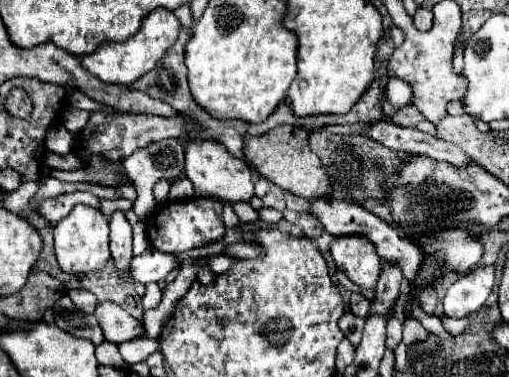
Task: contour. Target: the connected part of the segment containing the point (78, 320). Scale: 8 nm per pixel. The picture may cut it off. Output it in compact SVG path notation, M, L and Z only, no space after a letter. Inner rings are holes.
M62 295L62 299L58 299L58 303L54 303L52 311L54 311L54 323L60 329L68 331L70 335L90 339L94 345L100 345L104 341L104 335L98 327L96 317L78 311L68 295Z

